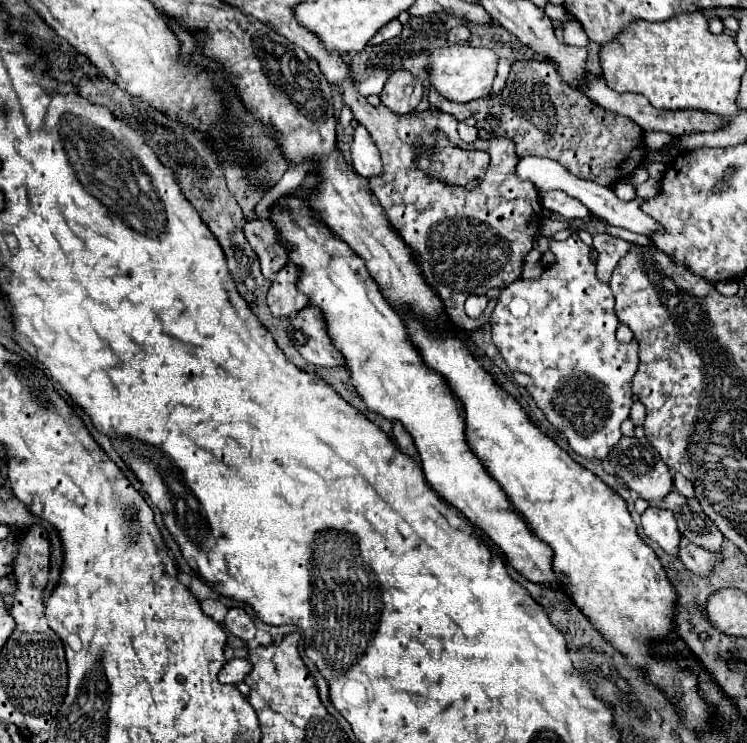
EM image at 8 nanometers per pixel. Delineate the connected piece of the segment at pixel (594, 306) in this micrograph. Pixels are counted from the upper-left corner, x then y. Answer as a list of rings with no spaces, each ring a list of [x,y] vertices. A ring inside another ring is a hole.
[[[571,232],[563,242],[551,244],[551,252],[555,254],[555,264],[547,266],[541,278],[519,278],[515,284],[503,288],[503,292],[497,292],[497,306],[491,314],[491,338],[505,358],[513,380],[533,396],[545,418],[567,438],[573,452],[587,460],[605,460],[611,448],[623,438],[621,422],[629,418],[633,406],[631,380],[639,364],[637,342],[617,342],[615,330],[619,320],[613,312],[615,300],[611,288],[597,278],[591,248],[577,232]]]

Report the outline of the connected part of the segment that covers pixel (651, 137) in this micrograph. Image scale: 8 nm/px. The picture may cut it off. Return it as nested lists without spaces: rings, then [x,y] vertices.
[[[645,132],[645,144],[649,146],[649,148],[653,148],[653,150],[659,150],[663,144],[667,144],[667,142],[671,142],[673,140],[673,136],[669,136],[669,134],[663,134],[663,132]]]

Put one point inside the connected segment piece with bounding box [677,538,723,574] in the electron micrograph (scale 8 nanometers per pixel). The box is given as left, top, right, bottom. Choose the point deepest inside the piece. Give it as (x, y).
(695, 558)

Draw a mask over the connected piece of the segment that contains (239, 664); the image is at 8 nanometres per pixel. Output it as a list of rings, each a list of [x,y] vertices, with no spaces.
[[[237,658],[229,660],[219,672],[219,682],[237,686],[239,682],[243,682],[243,678],[247,676],[249,670],[251,670],[251,664],[247,660],[237,660]]]

